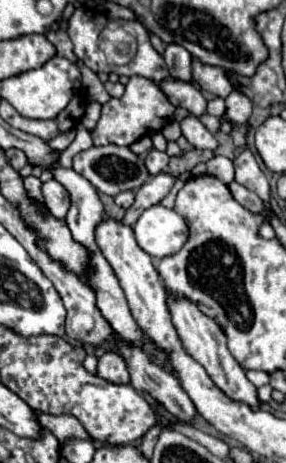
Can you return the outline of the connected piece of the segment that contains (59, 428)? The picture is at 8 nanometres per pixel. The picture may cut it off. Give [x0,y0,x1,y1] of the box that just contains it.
[36,411,90,443]

